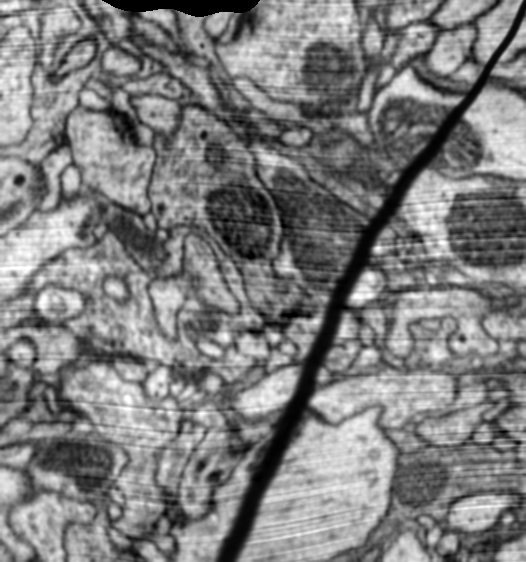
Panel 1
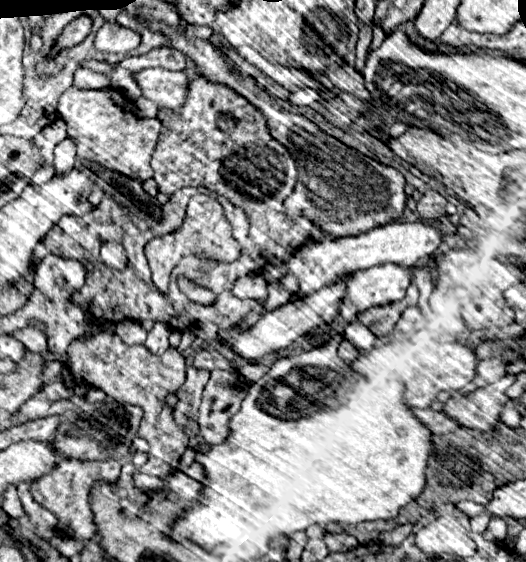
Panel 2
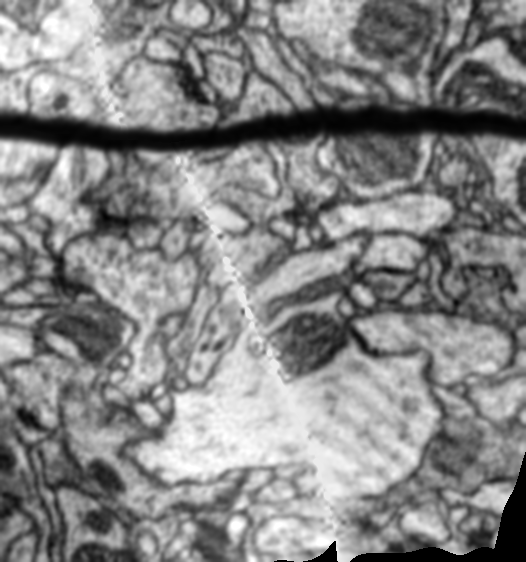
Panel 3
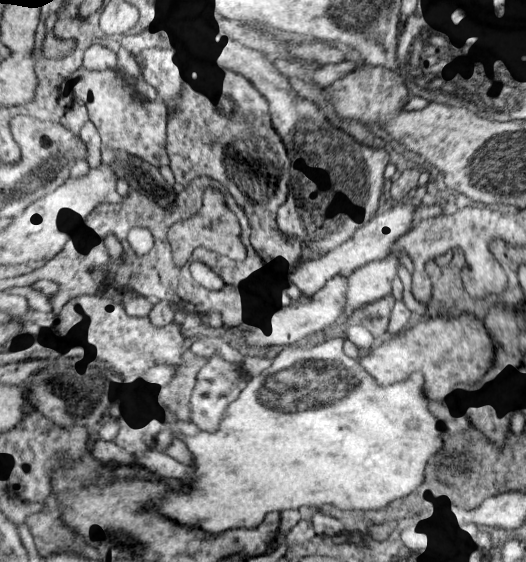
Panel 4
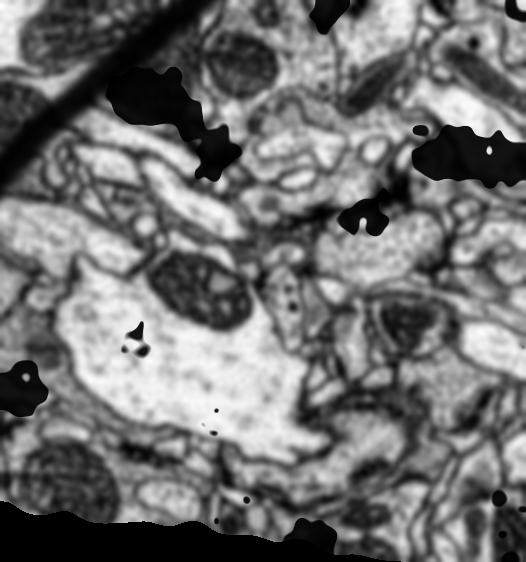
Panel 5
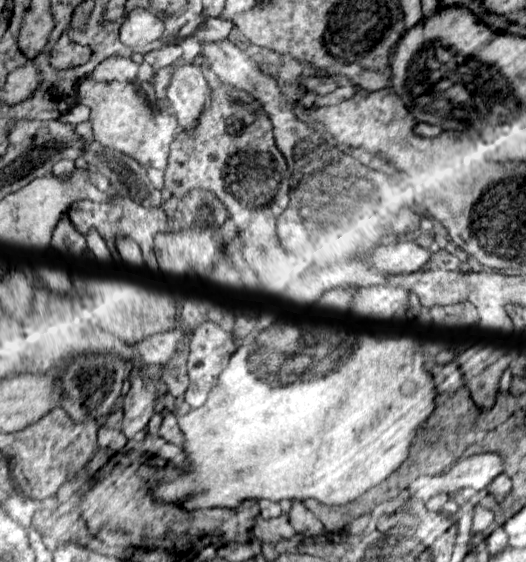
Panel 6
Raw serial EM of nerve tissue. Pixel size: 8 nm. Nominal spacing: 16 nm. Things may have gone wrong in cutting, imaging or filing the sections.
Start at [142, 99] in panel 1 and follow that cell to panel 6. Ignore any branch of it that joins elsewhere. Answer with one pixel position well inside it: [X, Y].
[186, 92]

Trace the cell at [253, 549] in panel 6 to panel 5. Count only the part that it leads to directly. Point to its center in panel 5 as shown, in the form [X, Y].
[236, 497]

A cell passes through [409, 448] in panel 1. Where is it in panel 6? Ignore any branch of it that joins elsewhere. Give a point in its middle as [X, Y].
[446, 379]

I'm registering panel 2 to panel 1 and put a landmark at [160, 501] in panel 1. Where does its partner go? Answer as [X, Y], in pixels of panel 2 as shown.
[183, 436]

